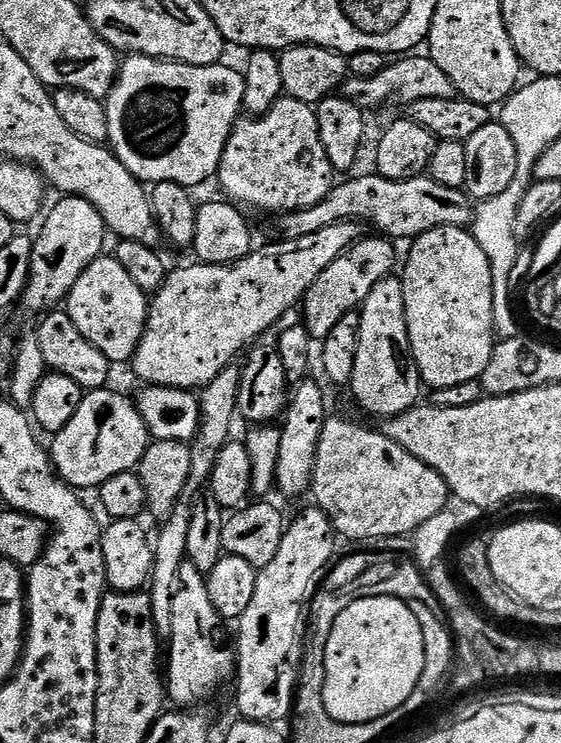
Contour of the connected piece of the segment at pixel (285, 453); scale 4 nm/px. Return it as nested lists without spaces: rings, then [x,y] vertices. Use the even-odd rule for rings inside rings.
[[[305,378],[295,385],[291,393],[286,411],[279,425],[282,443],[278,449],[278,470],[276,471],[276,488],[284,496],[300,496],[307,493],[312,486],[314,462],[318,454],[318,438],[322,434],[322,426],[330,415],[330,409],[324,405],[324,392],[312,381]]]

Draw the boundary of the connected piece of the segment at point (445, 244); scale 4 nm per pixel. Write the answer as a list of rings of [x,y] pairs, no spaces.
[[[467,227],[435,228],[411,241],[408,261],[404,264],[404,301],[406,330],[420,371],[420,379],[429,389],[459,386],[461,382],[479,380],[490,362],[494,347],[494,290],[486,250],[478,246]]]

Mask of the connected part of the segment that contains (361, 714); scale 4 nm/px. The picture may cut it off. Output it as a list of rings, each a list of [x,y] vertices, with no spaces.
[[[395,595],[356,600],[334,622],[324,655],[324,705],[343,724],[365,724],[382,718],[410,698],[422,678],[425,651],[417,618]]]

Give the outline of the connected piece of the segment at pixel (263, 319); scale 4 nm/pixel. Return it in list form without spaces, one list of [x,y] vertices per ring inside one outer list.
[[[343,220],[334,226],[326,226],[326,230],[306,234],[306,238],[277,239],[277,244],[268,244],[265,248],[257,247],[233,264],[191,262],[185,268],[173,267],[163,286],[151,297],[146,330],[130,361],[130,368],[136,371],[138,379],[144,380],[140,382],[145,385],[204,389],[235,361],[232,359],[240,351],[243,353],[249,346],[255,345],[267,328],[274,327],[295,304],[297,307],[303,301],[310,286],[314,286],[318,274],[322,274],[322,270],[326,270],[326,266],[330,266],[334,258],[348,251],[351,244],[361,239],[360,228],[361,225],[355,220]]]

